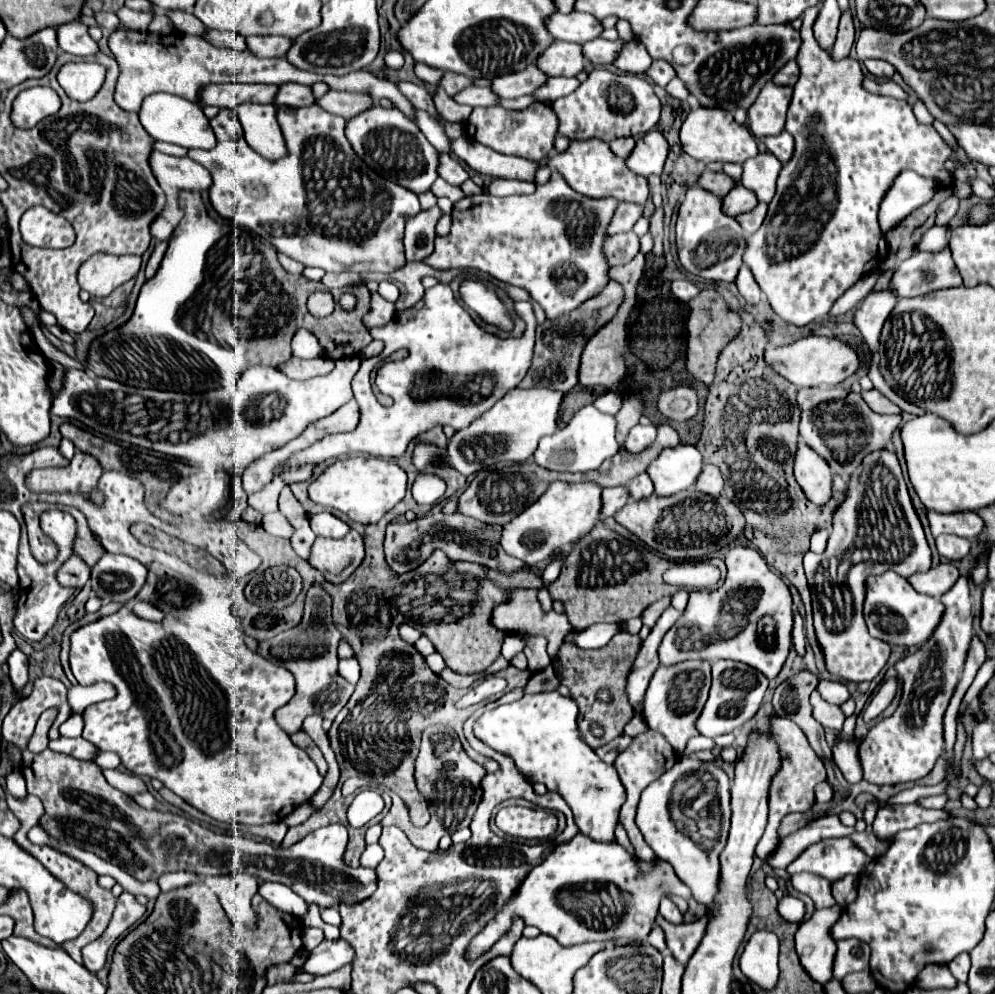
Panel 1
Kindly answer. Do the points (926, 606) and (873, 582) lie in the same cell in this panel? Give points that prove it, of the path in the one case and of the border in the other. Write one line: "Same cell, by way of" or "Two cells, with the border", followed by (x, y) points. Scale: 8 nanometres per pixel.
Same cell, by way of (929, 604), (905, 600)

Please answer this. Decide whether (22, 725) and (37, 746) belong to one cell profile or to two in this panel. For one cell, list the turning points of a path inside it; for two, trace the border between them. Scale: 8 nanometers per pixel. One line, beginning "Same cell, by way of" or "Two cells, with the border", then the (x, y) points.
Two cells, with the border (25, 748), (28, 739), (33, 735), (41, 714), (48, 709), (54, 709), (56, 711), (56, 718), (48, 731), (50, 741)

